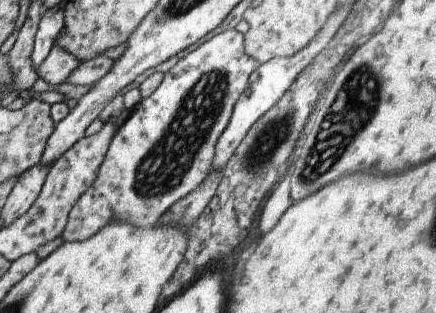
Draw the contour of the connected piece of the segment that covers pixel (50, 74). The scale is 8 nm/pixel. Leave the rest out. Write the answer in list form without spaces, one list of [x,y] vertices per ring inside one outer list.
[[[54,49],[37,66],[37,76],[48,82],[50,86],[56,86],[64,83],[79,63],[73,54]]]

